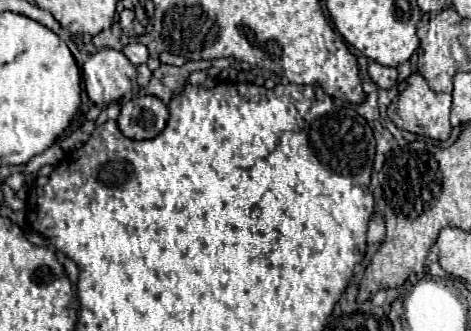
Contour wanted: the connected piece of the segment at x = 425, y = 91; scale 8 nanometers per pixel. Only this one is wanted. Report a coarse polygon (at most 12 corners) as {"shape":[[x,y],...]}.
{"shape":[[420,73],[400,85],[388,117],[400,129],[446,141],[452,95]]}

